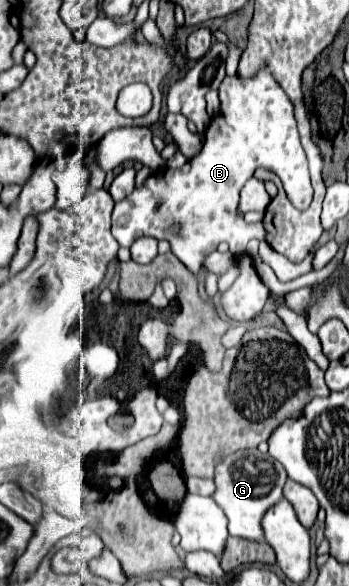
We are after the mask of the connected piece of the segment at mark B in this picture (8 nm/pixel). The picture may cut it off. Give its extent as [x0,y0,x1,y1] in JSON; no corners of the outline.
[112,69,312,275]

